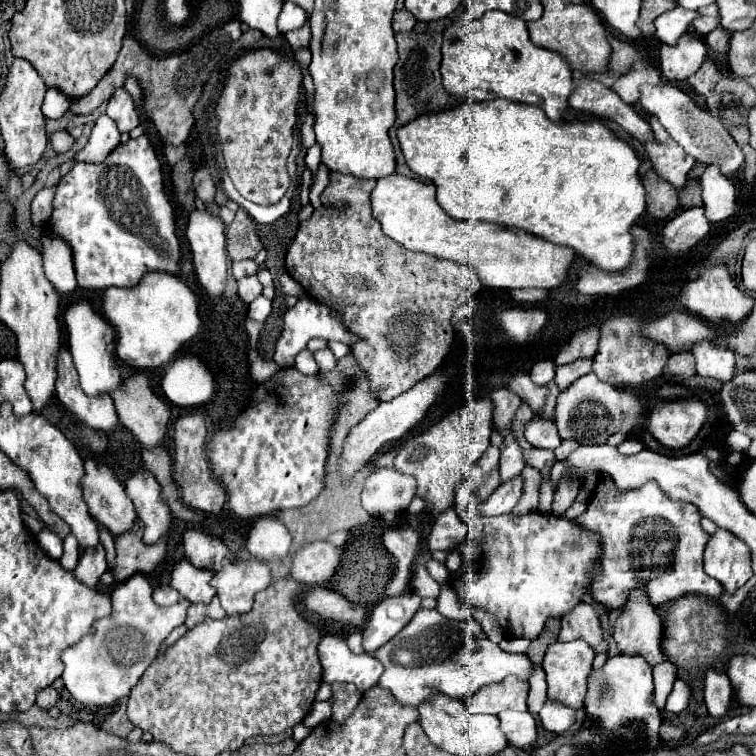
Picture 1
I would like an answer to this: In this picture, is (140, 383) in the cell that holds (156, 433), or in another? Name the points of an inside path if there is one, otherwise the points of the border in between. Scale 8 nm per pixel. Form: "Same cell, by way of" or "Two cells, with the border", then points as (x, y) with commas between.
Same cell, by way of (154, 431)

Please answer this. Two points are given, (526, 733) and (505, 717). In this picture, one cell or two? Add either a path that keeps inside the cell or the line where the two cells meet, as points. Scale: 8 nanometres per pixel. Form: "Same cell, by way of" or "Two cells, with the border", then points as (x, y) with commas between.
Same cell, by way of (522, 718)

